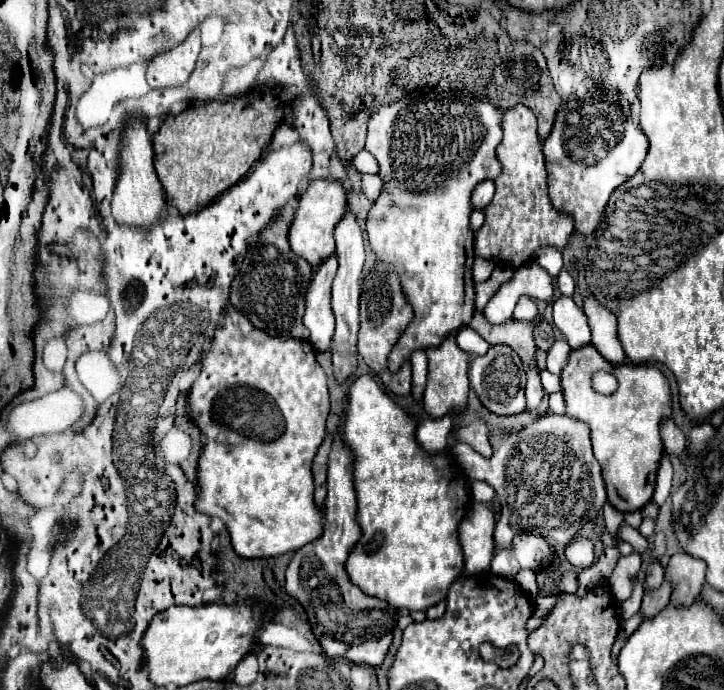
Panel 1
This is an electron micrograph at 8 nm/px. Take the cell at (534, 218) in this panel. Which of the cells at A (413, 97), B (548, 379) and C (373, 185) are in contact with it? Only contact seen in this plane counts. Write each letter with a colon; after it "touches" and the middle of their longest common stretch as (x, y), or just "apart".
A: touches (497, 147)
B: apart
C: apart

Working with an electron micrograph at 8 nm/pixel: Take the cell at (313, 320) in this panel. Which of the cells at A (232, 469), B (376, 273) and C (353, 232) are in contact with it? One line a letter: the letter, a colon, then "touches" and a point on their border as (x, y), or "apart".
A: touches (312, 345)
B: apart
C: touches (330, 301)

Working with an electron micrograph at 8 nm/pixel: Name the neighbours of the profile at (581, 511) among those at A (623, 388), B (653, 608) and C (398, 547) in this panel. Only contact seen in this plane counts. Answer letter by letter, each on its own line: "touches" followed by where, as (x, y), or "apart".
A: touches (592, 451)
B: apart
C: touches (460, 464)

